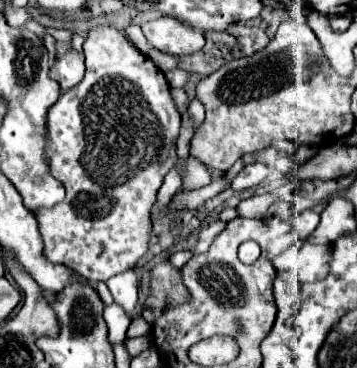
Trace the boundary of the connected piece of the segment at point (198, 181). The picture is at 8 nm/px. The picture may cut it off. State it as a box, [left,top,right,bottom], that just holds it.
[182,158,210,190]

